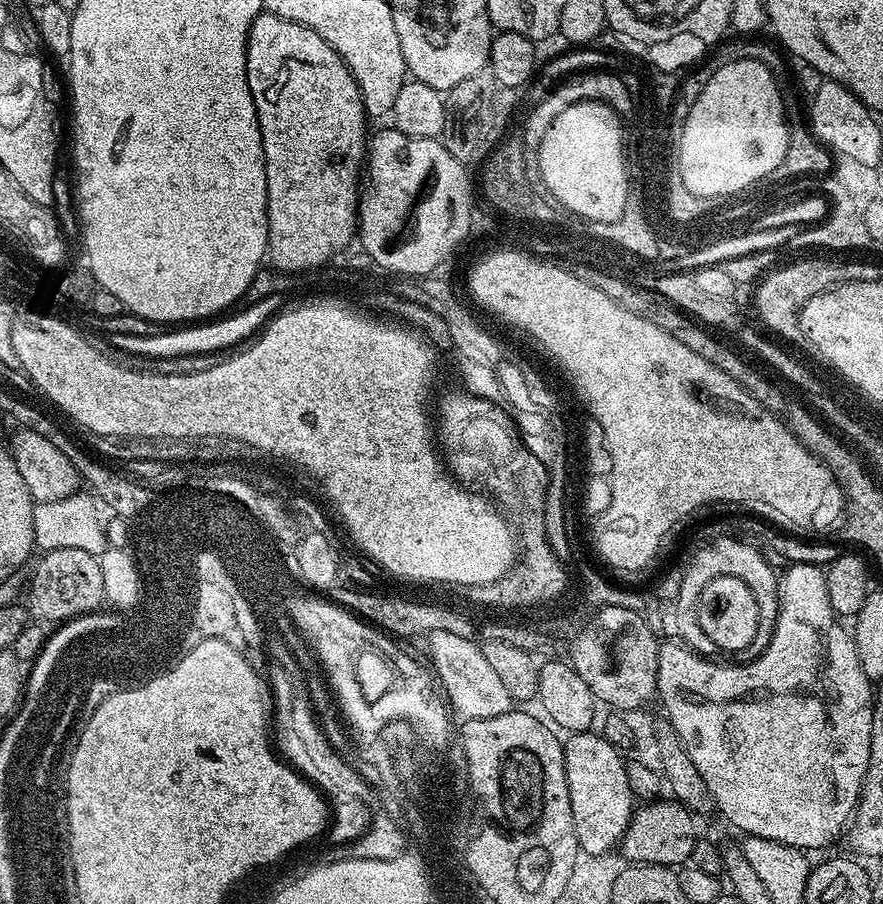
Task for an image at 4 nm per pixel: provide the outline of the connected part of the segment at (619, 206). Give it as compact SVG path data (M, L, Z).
M583 98L577 104L569 103L558 117L555 127L546 130L548 136L544 141L543 167L548 184L551 184L552 191L556 192L566 204L572 205L577 212L583 212L583 219L592 216L597 222L614 222L619 219L627 206L624 174L620 163L620 135L618 135L621 117L617 116L610 106L589 98Z

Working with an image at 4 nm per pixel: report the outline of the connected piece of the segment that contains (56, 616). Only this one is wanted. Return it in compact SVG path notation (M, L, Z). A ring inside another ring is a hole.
M50 550L41 557L28 584L26 607L33 617L44 622L67 622L95 613L105 603L102 570L94 554L86 550Z

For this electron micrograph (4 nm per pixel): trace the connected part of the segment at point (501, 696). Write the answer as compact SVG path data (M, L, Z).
M434 632L426 641L428 652L432 655L431 671L453 713L461 712L461 717L477 720L494 718L498 714L513 711L512 695L506 691L506 686L502 686L498 674L490 667L490 662L486 662L484 649L475 639L459 637L458 634Z

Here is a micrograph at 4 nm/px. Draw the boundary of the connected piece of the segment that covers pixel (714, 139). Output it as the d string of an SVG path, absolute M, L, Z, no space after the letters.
M735 60L729 65L722 66L714 78L703 81L704 89L697 101L692 104L689 110L689 117L685 119L683 131L683 149L678 153L681 168L682 182L686 184L686 189L690 193L700 195L702 198L714 199L716 197L732 198L735 192L744 192L751 184L756 184L759 180L764 180L767 176L771 177L776 168L787 154L788 134L790 129L789 122L784 121L784 104L780 101L780 88L777 77L773 75L766 65L757 60Z

